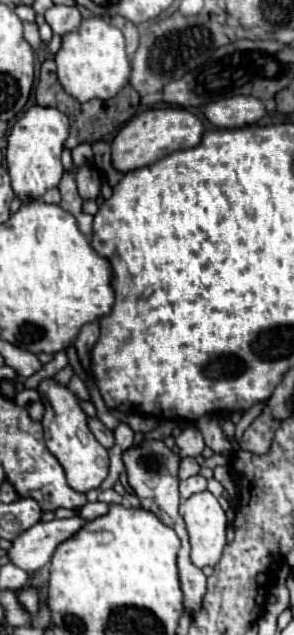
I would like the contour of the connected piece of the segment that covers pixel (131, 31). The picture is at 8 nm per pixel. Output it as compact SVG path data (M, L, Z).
M113 16L111 18L111 24L117 26L123 34L125 34L125 40L127 40L127 56L133 58L137 46L139 46L139 32L137 32L137 26L129 20L125 20L123 16Z

